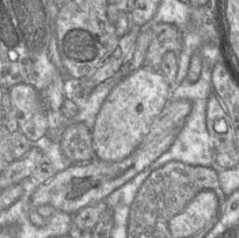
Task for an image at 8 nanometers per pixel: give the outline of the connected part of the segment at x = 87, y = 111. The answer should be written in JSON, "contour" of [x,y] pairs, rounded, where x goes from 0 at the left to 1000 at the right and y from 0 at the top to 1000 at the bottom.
{"contour":[[[502,290],[460,328],[444,332],[427,349],[418,349],[410,361],[402,361],[372,399],[351,399],[347,408],[322,408],[310,424],[326,445],[326,475],[305,496],[285,496],[297,504],[297,521],[322,517],[322,513],[347,513],[360,521],[360,529],[385,546],[385,576],[389,576],[389,538],[397,525],[402,492],[418,466],[418,454],[460,391],[460,382],[515,332]]]}

